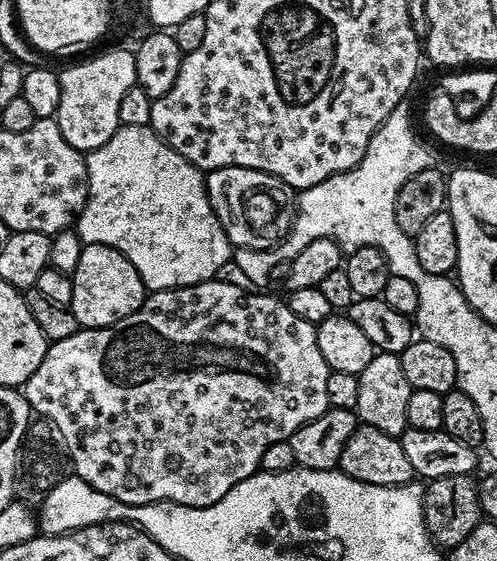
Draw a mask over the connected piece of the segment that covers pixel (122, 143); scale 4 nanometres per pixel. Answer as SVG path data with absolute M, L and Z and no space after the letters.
M120 126L112 134L112 138L108 138L108 142L104 142L104 146L94 148L85 153L85 157L90 185L88 186L86 205L82 207L82 213L78 215L76 221L77 234L81 238L83 245L103 244L109 248L114 248L120 254L124 254L124 258L128 258L128 262L132 262L136 274L140 274L143 289L150 292L159 292L165 288L183 288L184 286L199 284L205 280L213 280L219 272L223 271L231 263L232 240L228 232L222 229L223 221L212 210L212 202L208 198L206 177L203 169L197 168L192 162L188 162L188 158L176 154L176 150L172 150L172 146L164 143L156 135L153 128L149 126Z

